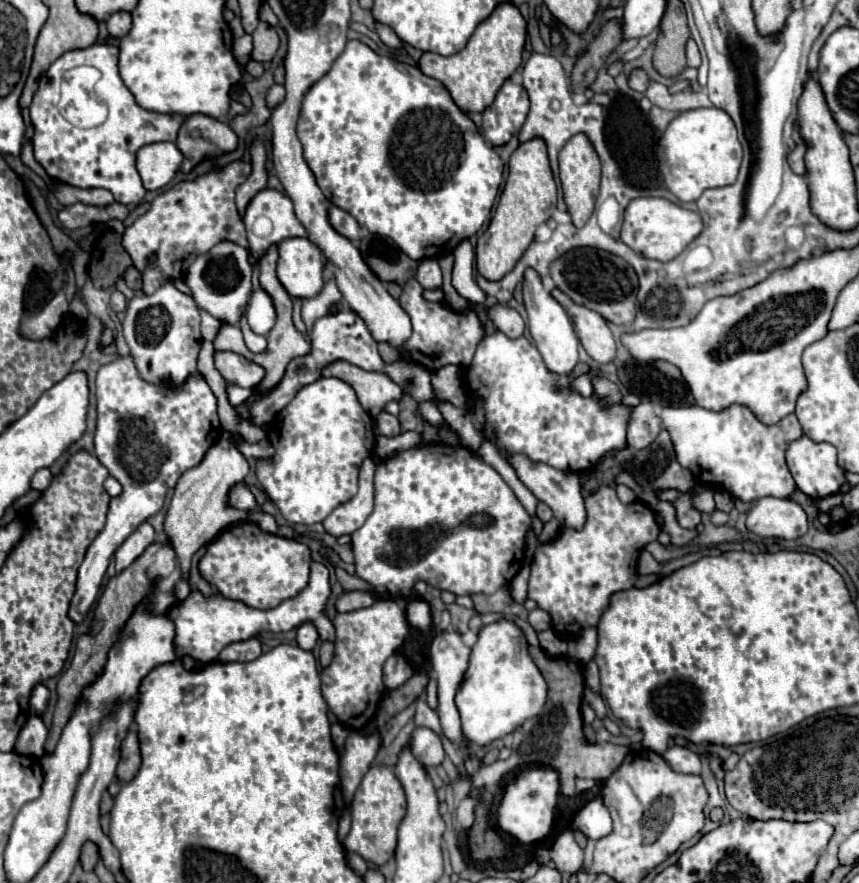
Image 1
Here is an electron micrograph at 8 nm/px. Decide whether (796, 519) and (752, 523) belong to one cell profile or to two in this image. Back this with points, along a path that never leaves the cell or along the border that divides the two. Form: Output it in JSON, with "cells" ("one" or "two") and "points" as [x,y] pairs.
{"cells":"one","points":[[754,519]]}

